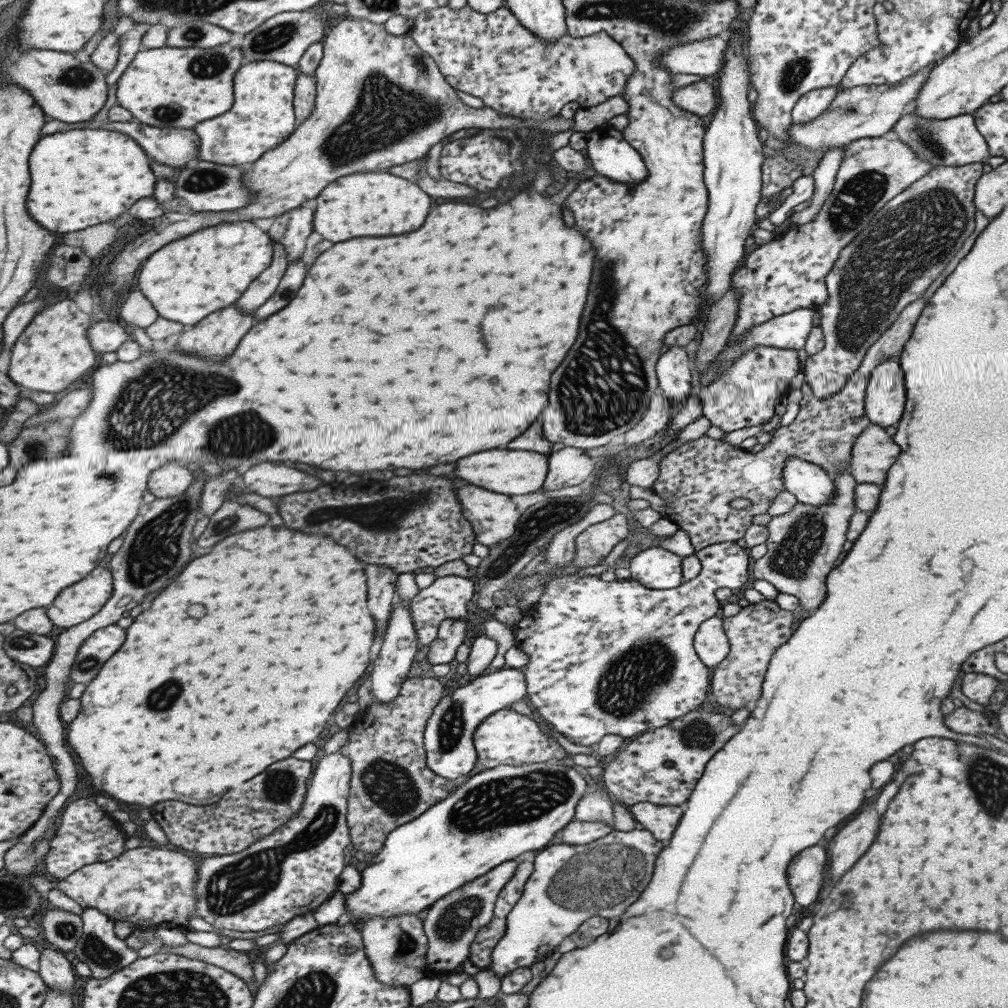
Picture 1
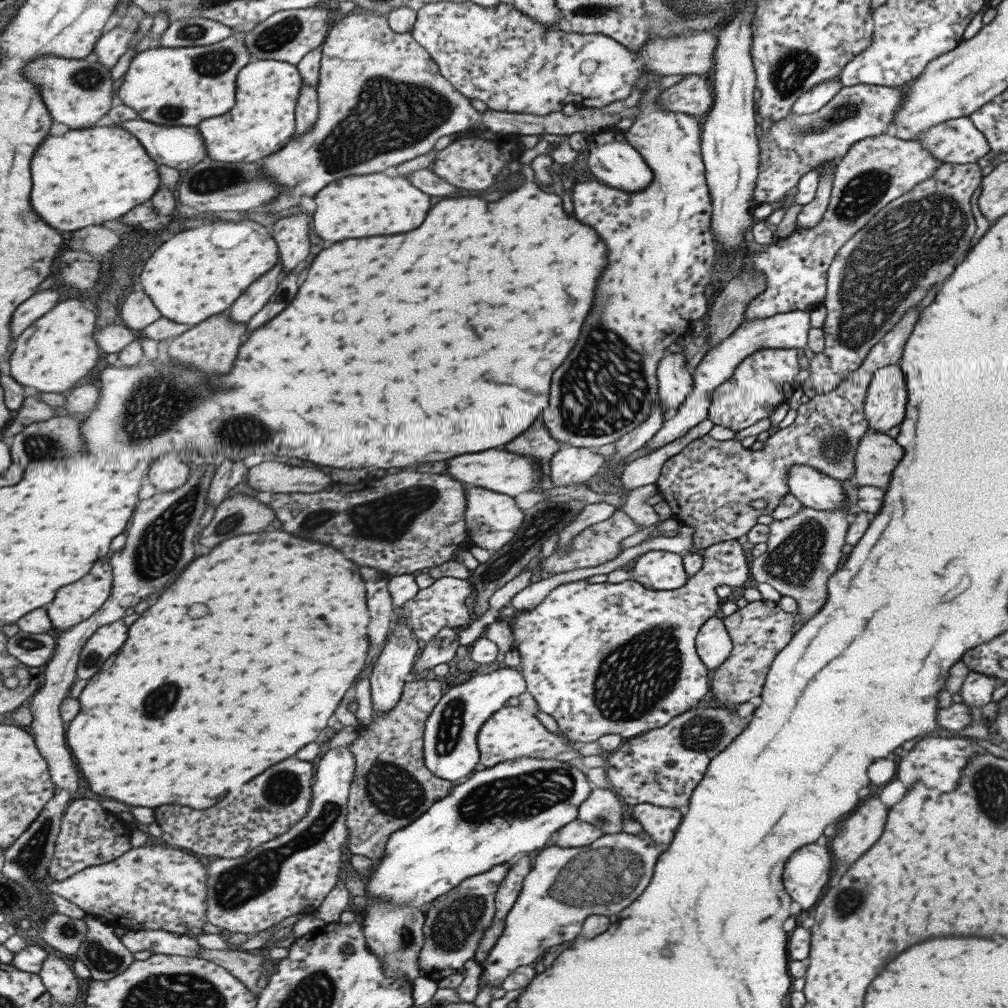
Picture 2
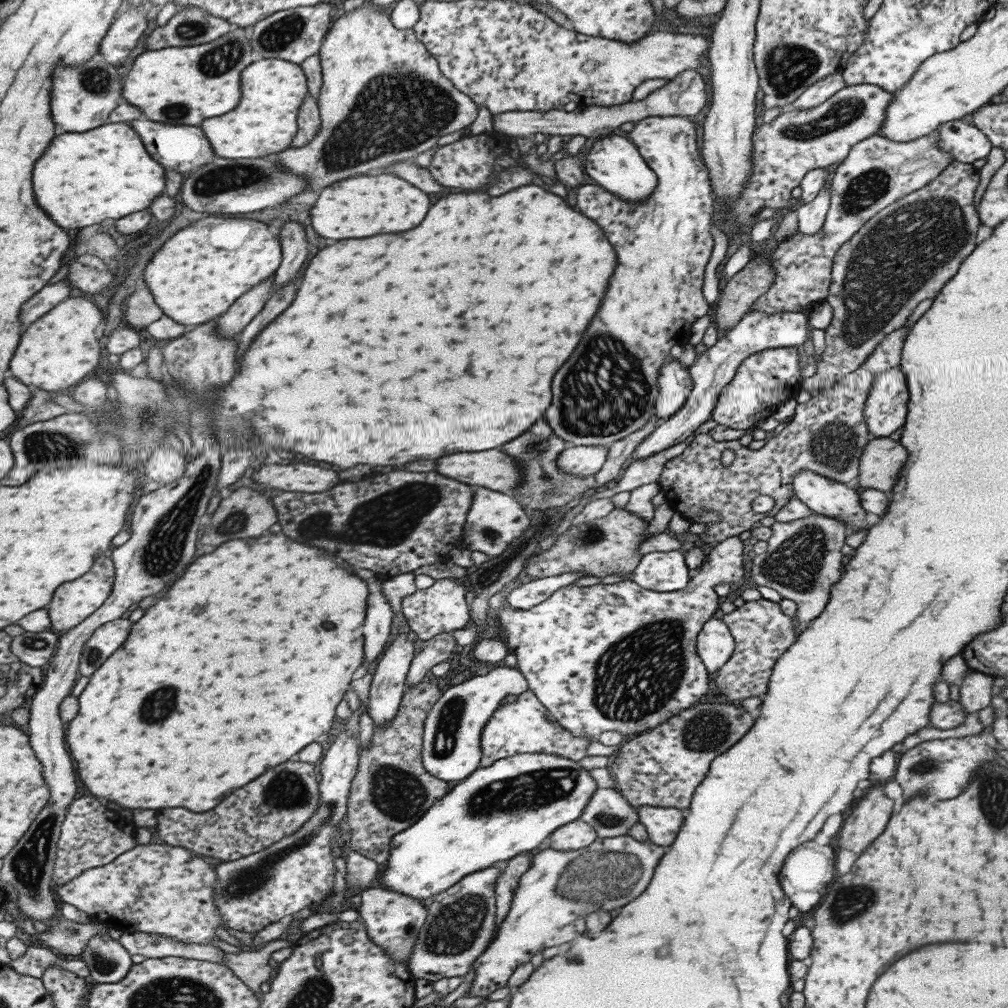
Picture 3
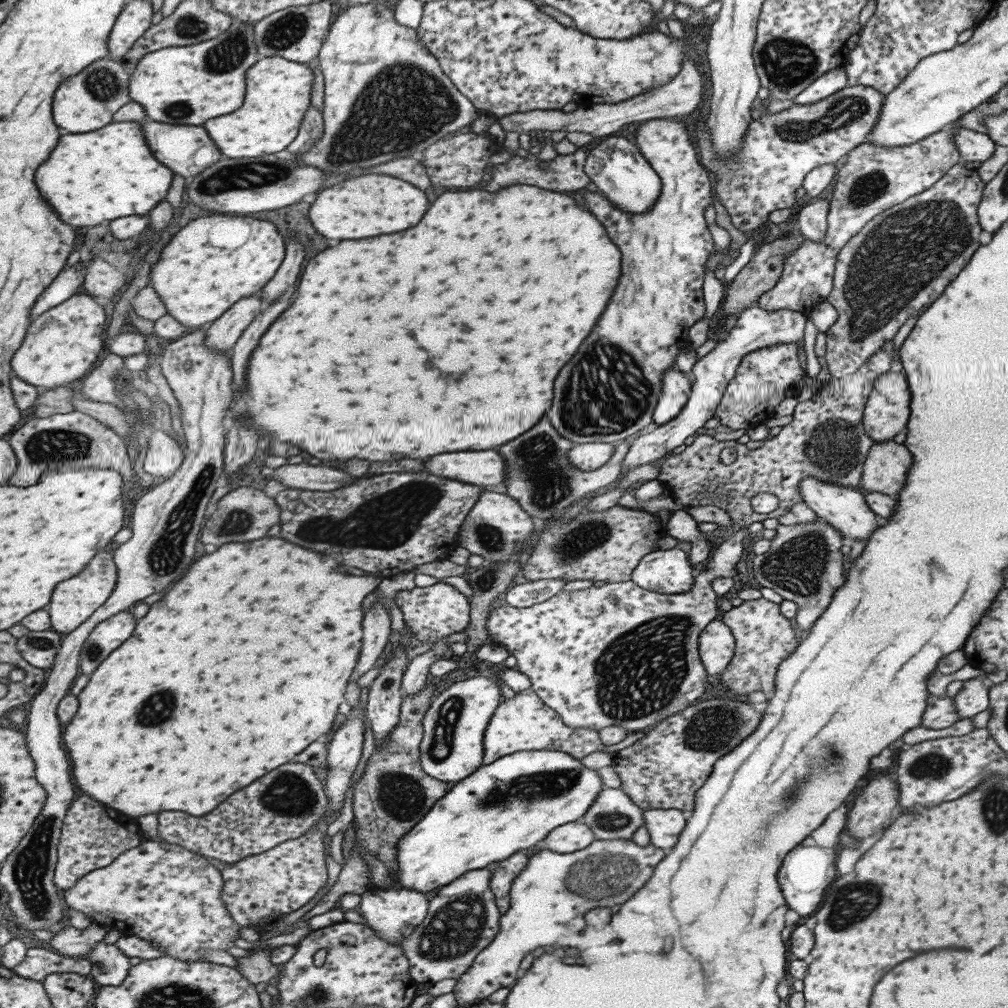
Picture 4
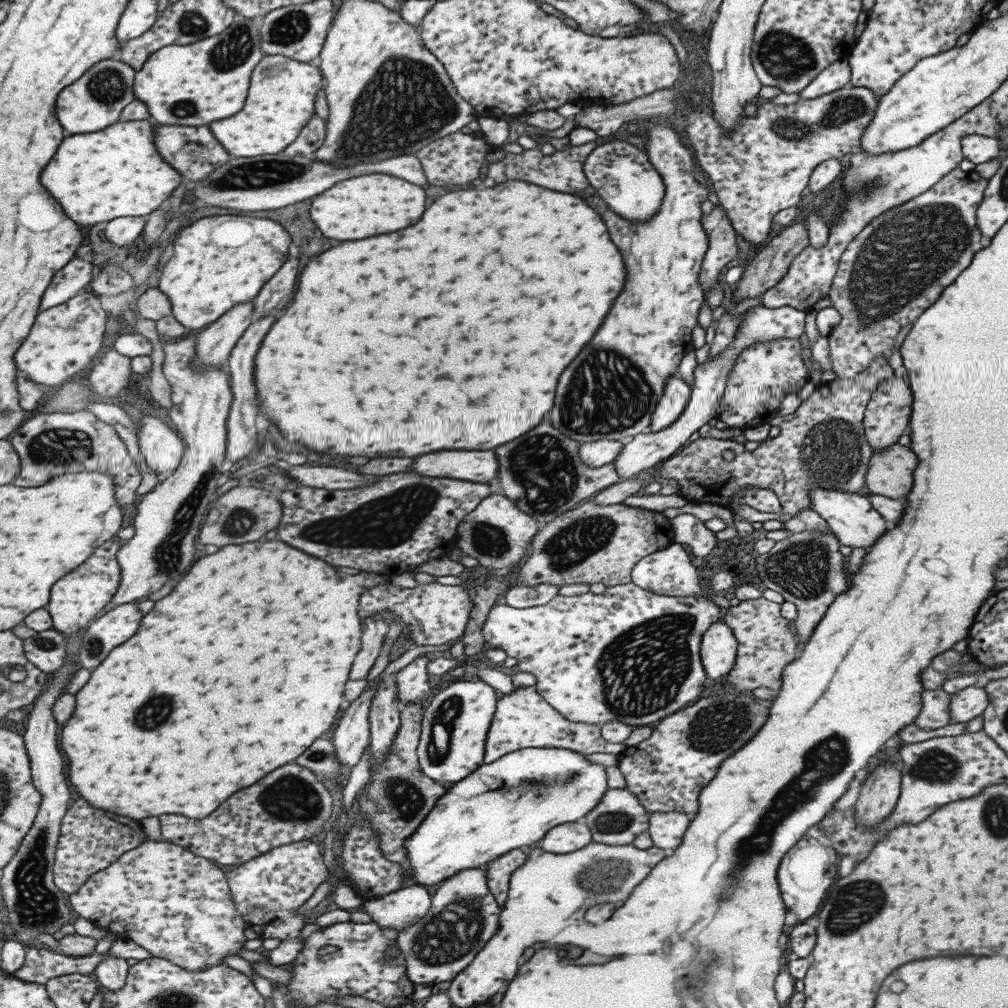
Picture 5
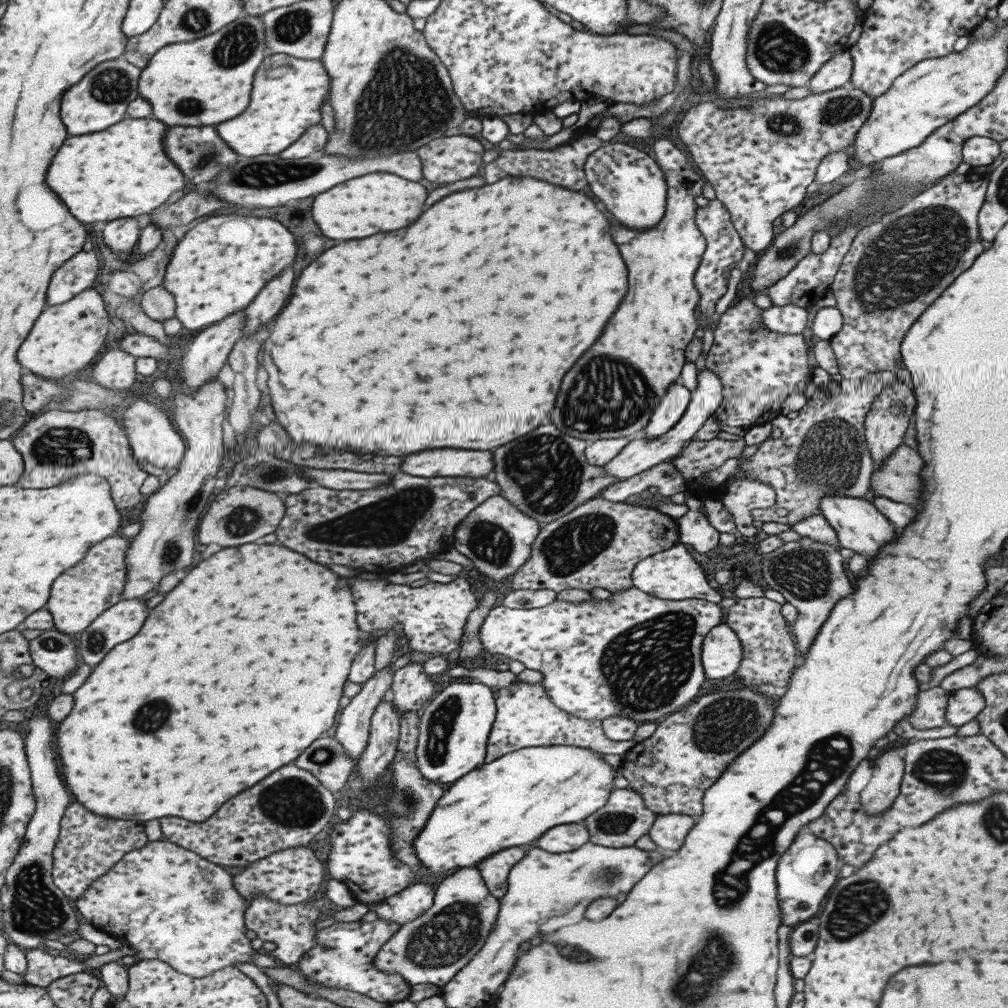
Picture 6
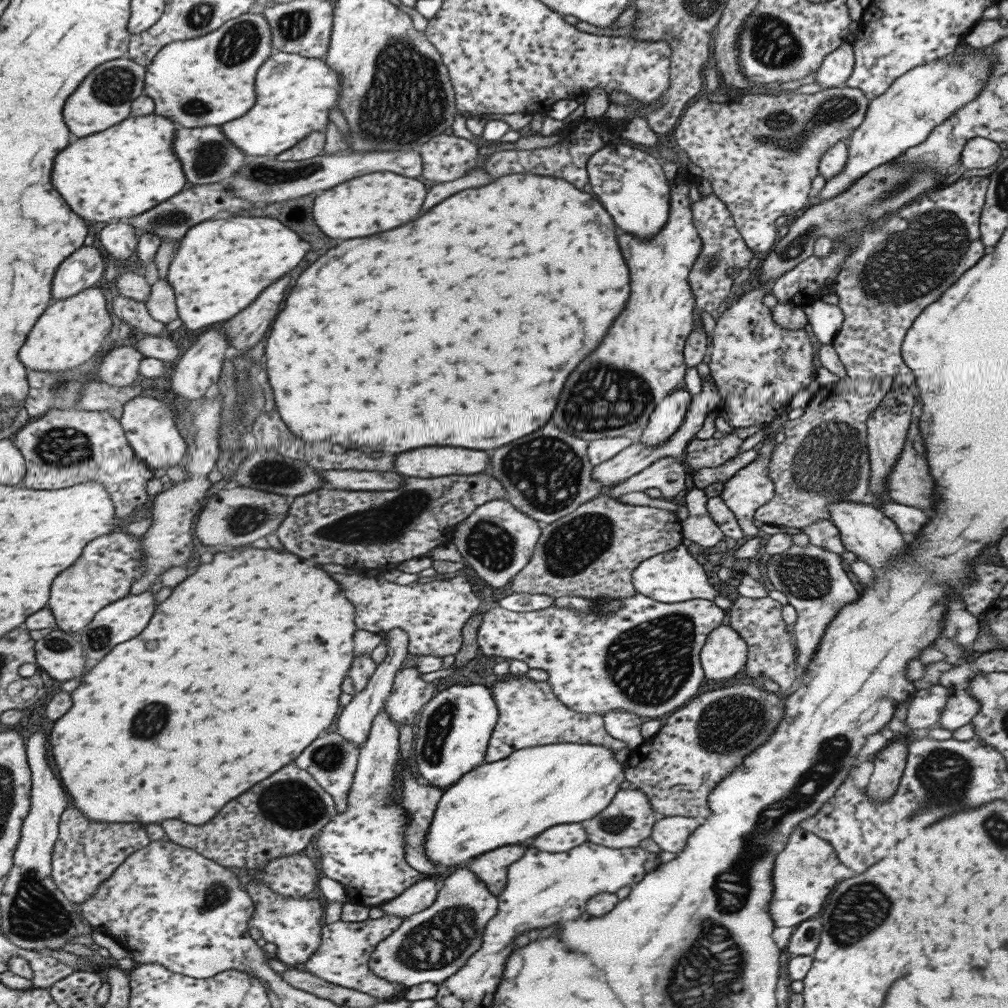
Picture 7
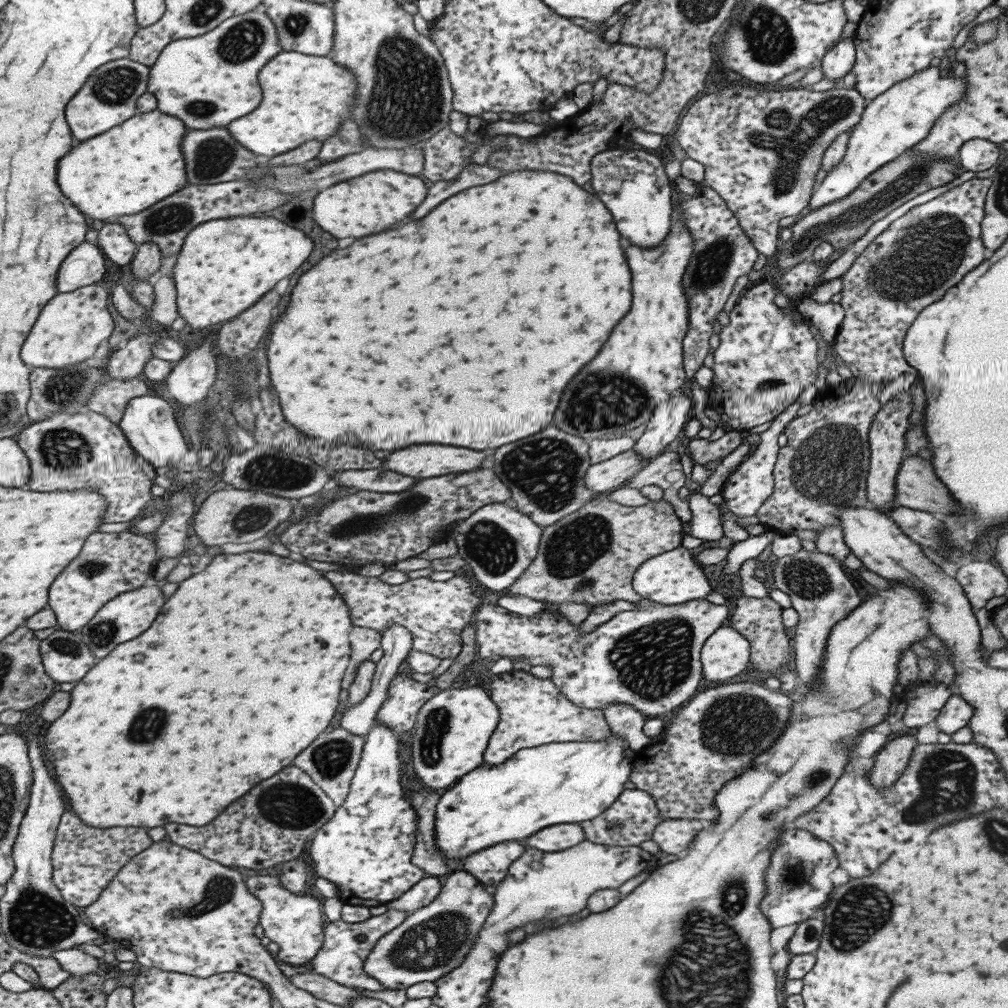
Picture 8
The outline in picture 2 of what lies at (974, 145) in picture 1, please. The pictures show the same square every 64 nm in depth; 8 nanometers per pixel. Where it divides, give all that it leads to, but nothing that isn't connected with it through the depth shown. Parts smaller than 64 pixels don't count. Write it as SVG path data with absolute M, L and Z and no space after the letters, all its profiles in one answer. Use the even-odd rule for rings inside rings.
M957 117L951 120L937 123L930 126L914 136L914 141L918 142L928 154L935 160L950 164L976 163L979 158L987 154L989 147L985 137L977 130L969 117Z

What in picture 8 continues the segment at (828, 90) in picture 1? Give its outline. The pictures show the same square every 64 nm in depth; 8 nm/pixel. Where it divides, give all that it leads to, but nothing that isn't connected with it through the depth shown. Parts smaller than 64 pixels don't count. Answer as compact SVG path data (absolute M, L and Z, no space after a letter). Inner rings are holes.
M845 38L827 49L820 62L823 78L839 82L853 66L855 47L853 38Z

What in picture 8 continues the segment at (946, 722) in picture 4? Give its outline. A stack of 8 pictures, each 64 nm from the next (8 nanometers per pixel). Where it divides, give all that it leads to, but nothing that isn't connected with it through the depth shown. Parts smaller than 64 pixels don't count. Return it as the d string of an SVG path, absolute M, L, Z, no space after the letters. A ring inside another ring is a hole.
M934 681L929 682L929 686L913 688L911 696L902 695L906 704L901 719L903 724L916 729L923 724L929 724L953 693L952 687Z

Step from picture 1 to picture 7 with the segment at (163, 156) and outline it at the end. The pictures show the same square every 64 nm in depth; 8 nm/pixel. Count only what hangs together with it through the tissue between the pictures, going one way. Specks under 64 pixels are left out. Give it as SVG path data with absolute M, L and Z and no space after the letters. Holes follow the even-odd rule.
M218 126L176 128L172 148L173 154L177 156L177 160L183 168L185 178L193 185L223 182L246 163L246 155L225 138Z

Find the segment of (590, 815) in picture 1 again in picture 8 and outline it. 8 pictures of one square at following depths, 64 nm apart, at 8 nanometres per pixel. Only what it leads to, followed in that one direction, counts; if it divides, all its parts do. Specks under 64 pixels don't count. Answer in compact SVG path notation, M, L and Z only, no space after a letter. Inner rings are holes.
M623 789L616 800L604 812L595 818L578 823L584 832L586 841L609 846L637 846L643 840L649 840L659 821L659 811L655 801L646 792L637 789Z

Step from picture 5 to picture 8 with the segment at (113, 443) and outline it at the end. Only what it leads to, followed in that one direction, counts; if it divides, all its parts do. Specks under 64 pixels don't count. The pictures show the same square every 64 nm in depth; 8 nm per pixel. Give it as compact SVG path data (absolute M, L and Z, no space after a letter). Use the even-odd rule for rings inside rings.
M83 410L75 414L61 411L49 415L49 418L31 423L17 433L19 448L29 462L29 480L25 486L27 490L73 490L95 489L107 501L106 509L102 514L102 522L127 522L151 500L149 488L153 484L156 474L154 468L130 447L125 435L117 424L111 422L106 415L93 411Z

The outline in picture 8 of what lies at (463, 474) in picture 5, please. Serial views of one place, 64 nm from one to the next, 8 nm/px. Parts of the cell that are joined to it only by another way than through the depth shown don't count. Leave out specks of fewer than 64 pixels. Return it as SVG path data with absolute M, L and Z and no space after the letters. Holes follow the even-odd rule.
M409 446L391 452L385 458L385 468L411 478L431 478L451 472L469 472L479 468L481 452L461 450L455 446Z

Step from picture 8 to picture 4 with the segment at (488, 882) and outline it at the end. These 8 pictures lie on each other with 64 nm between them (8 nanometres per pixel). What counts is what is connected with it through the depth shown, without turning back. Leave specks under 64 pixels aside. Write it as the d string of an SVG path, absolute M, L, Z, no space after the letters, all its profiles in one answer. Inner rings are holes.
M519 850L511 856L498 862L495 871L491 872L489 879L490 891L494 894L498 913L505 914L509 906L509 889L513 879L521 873L527 864L527 855Z

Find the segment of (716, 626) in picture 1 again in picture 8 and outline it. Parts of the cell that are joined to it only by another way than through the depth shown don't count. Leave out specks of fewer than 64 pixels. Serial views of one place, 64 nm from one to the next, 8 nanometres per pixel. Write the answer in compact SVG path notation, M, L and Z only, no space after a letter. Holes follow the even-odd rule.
M721 625L713 631L700 648L702 677L723 681L737 676L748 667L749 643L730 626Z

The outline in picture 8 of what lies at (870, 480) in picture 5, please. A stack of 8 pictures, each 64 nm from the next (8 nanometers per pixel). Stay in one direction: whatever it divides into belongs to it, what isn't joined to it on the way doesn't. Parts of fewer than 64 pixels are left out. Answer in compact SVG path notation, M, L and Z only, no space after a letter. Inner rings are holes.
M918 455L902 458L894 478L896 505L931 513L936 516L954 514L958 504L945 485L935 476L932 465Z

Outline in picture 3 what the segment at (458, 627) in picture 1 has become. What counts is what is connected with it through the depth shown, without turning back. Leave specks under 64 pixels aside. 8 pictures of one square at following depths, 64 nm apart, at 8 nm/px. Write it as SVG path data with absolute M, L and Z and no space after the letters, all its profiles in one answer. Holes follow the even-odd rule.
M442 632L424 641L423 649L411 659L405 684L406 687L421 682L425 672L441 661L453 661L455 640L450 632Z

